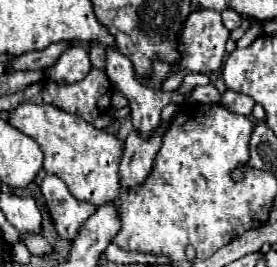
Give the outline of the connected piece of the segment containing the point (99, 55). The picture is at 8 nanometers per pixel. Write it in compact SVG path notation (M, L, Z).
M92 42L92 48L90 48L90 60L92 60L92 66L98 68L98 70L104 70L106 68L106 54L104 54L104 48L96 42Z

